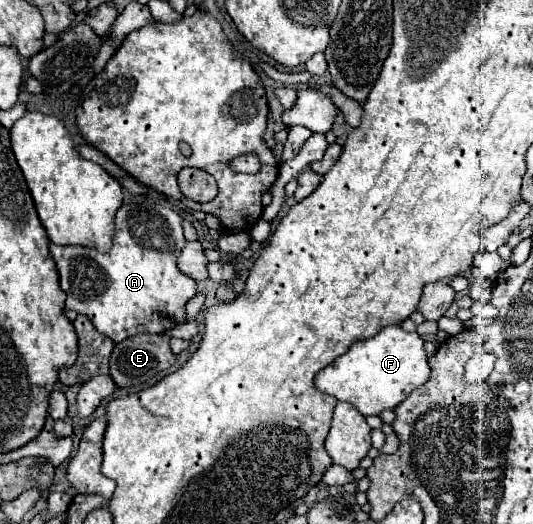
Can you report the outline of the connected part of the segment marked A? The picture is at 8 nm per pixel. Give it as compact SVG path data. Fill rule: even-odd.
M158 203L154 205L122 205L122 213L116 213L116 233L108 253L100 253L82 245L54 245L50 243L50 253L54 257L60 287L66 293L66 309L74 309L86 315L94 327L120 343L126 337L138 333L164 333L184 323L184 305L196 297L196 281L182 275L176 267L176 257L180 247L186 243L182 235L182 217ZM162 239L162 247L156 249L154 243Z

